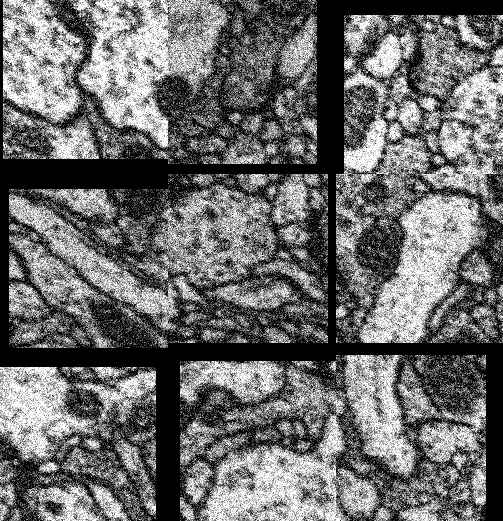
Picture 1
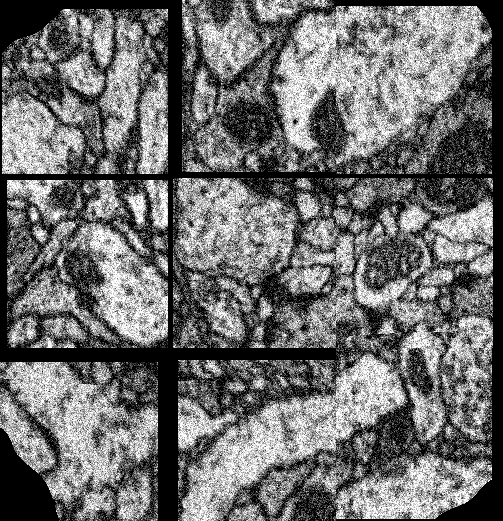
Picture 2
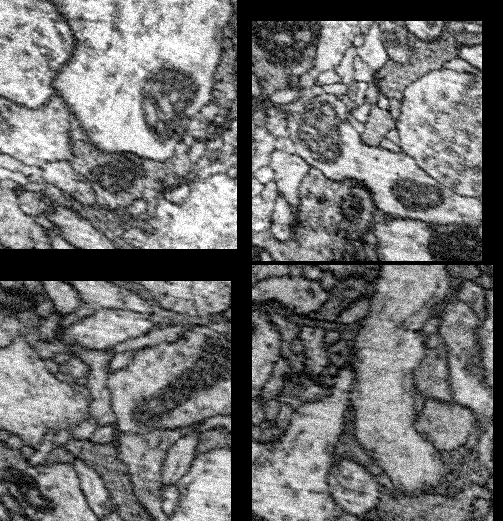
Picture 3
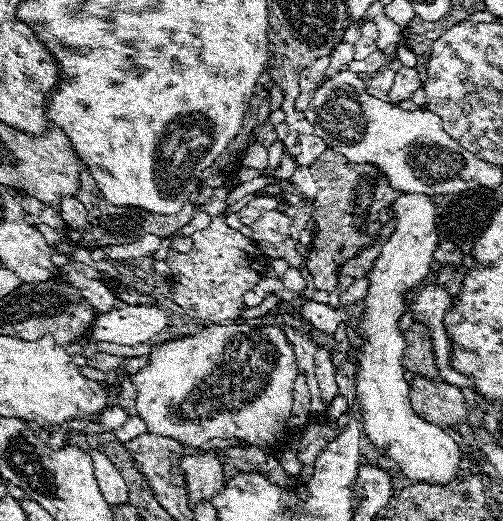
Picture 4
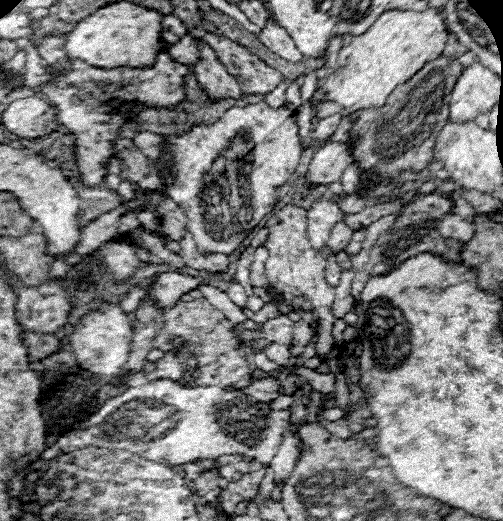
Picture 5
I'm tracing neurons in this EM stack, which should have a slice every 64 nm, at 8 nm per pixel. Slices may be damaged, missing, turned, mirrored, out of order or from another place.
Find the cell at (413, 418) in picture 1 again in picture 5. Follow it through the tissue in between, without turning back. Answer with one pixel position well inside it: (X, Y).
(27, 257)

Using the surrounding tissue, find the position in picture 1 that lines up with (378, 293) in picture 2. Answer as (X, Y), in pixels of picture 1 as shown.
(372, 155)

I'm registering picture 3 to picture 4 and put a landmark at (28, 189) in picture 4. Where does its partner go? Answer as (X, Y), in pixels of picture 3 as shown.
(6, 149)

